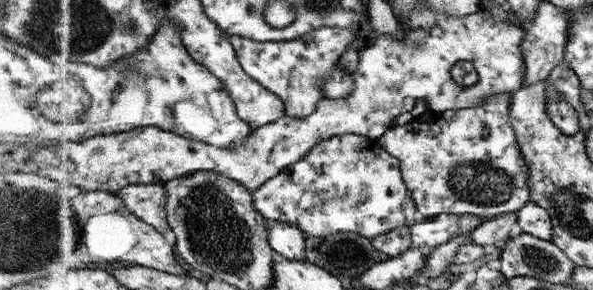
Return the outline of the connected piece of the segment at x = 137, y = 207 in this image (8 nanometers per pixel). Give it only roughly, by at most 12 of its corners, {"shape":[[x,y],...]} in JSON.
{"shape":[[135,184],[119,192],[134,212],[163,234],[172,230],[167,190]]}

